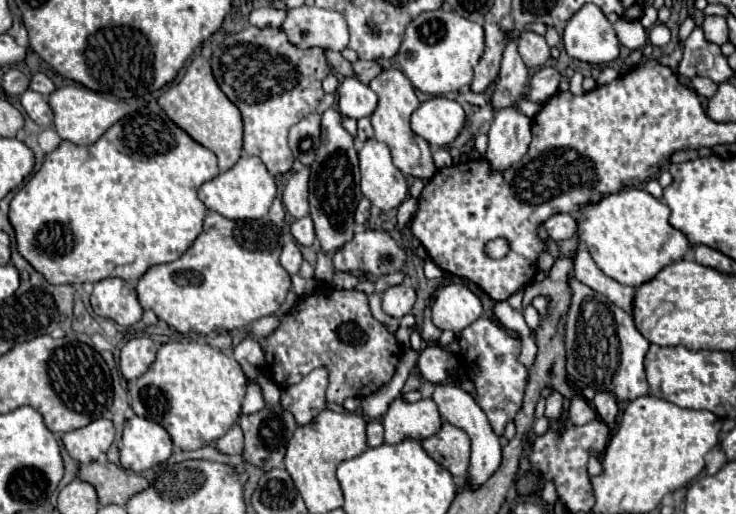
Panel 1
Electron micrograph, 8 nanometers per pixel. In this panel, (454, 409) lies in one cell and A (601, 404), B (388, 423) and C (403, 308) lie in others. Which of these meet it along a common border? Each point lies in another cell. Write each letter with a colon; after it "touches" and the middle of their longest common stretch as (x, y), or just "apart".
A: apart
B: touches (437, 407)
C: apart

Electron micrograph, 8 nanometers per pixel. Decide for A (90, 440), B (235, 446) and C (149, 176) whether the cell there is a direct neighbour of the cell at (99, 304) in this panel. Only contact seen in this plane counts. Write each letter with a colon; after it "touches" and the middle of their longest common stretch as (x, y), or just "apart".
A: apart
B: apart
C: touches (116, 276)

